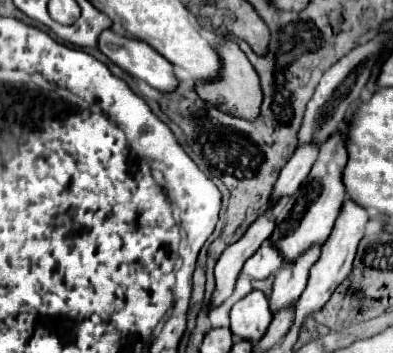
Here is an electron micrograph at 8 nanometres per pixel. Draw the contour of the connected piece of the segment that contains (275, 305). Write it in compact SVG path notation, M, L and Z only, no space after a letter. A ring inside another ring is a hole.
M311 245L303 251L295 261L283 265L279 275L275 275L273 293L271 293L271 309L279 309L283 305L291 305L291 301L299 299L309 277L309 269L321 255L321 245Z

